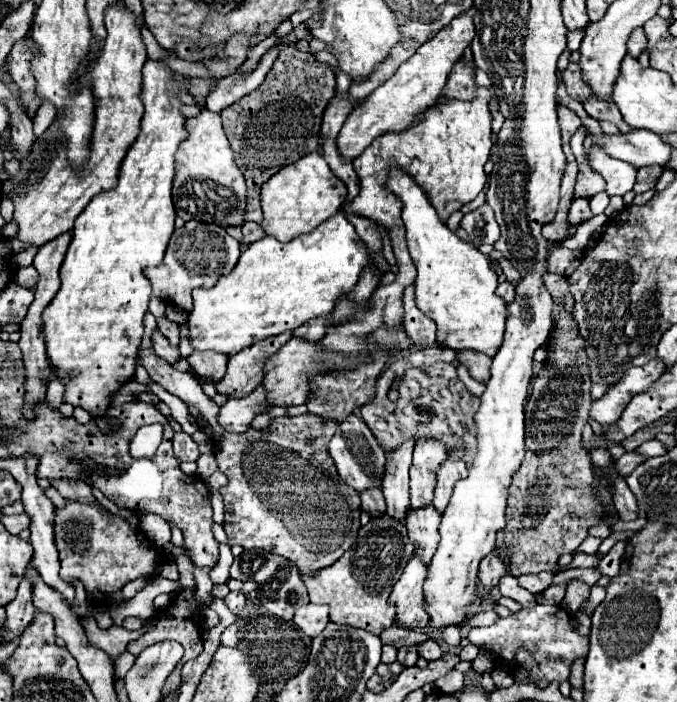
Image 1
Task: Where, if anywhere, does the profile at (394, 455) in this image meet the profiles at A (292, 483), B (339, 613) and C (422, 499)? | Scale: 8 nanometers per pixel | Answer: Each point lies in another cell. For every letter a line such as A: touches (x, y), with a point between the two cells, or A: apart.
A: apart
B: touches (393, 517)
C: touches (408, 474)

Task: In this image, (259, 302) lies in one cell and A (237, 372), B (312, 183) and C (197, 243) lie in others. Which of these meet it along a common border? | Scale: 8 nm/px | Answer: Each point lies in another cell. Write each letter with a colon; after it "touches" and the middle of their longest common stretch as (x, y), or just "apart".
A: touches (259, 341)
B: touches (302, 233)
C: touches (216, 283)

